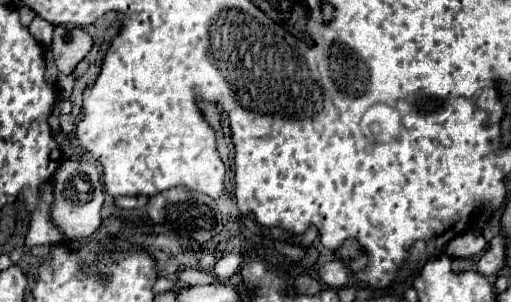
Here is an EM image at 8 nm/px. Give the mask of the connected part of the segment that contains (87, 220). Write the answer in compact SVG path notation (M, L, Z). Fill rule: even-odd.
M69 160L63 162L55 174L55 202L51 204L51 222L59 228L61 236L67 240L89 238L101 226L101 206L103 206L103 184L95 164Z

